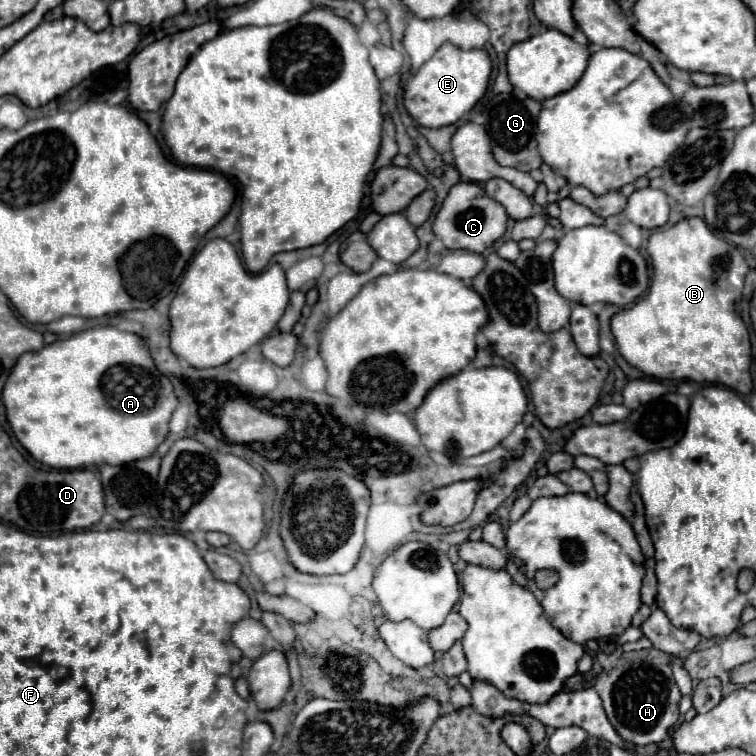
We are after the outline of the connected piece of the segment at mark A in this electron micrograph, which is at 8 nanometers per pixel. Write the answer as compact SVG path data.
M114 326L90 328L60 338L40 352L26 352L16 362L2 394L6 418L20 444L50 468L84 468L102 464L130 464L148 458L166 440L168 422L178 398L168 376L158 372L150 348L138 334Z

